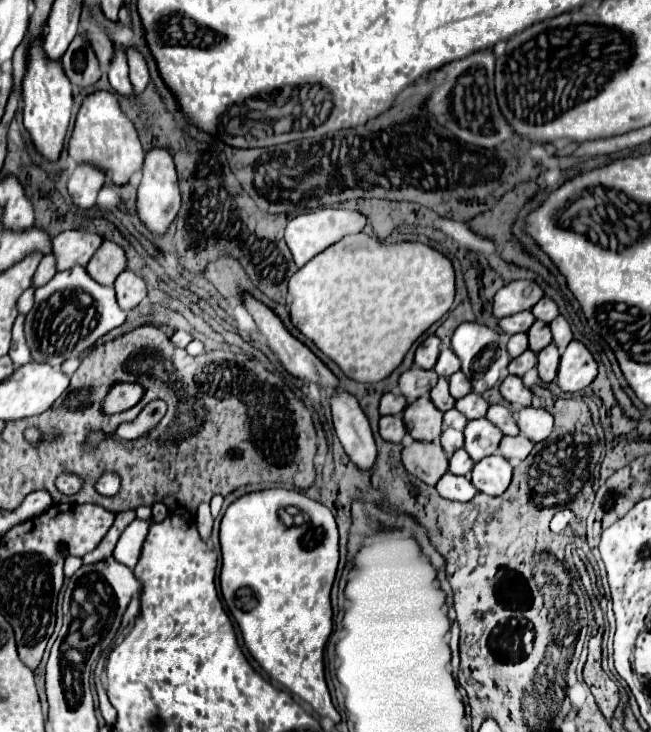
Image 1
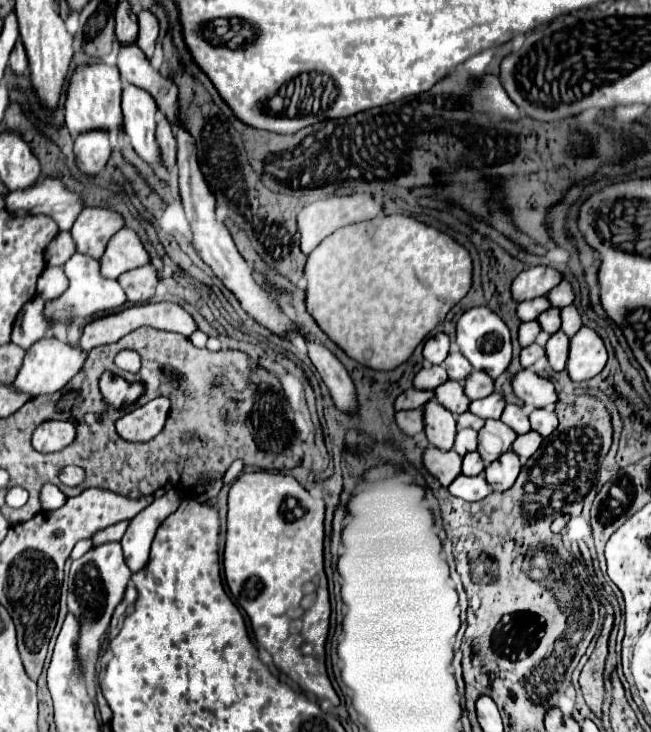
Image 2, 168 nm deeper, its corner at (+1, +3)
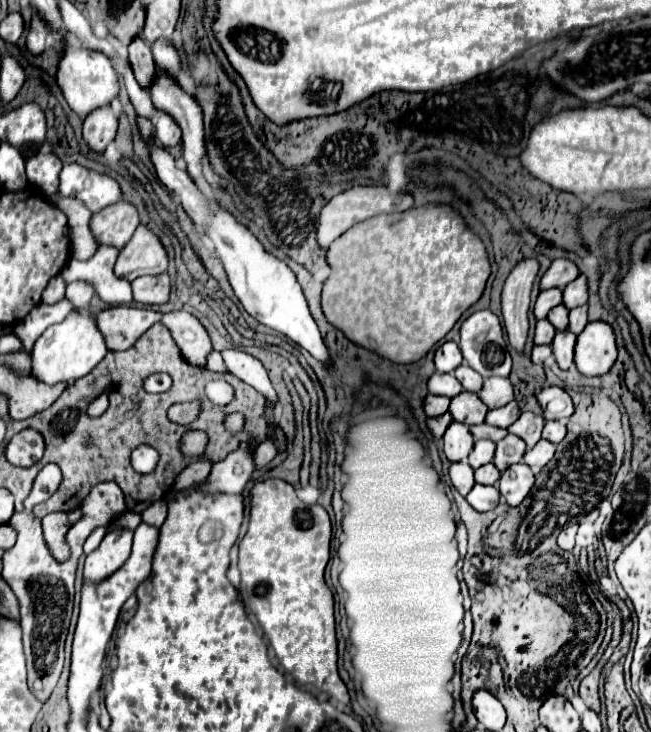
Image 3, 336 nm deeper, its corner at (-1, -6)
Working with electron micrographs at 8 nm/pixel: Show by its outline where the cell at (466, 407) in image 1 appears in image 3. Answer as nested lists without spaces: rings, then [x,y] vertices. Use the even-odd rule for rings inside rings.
[[[509,402],[509,404],[501,406],[501,408],[489,410],[487,416],[485,416],[485,422],[491,424],[491,426],[497,426],[497,428],[507,428],[517,418],[519,418],[519,406],[517,406],[517,402]]]

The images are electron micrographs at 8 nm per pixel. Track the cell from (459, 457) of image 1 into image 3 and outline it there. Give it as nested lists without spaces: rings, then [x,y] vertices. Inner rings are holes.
[[[483,464],[475,470],[475,482],[479,484],[495,484],[499,480],[501,472],[493,464]]]

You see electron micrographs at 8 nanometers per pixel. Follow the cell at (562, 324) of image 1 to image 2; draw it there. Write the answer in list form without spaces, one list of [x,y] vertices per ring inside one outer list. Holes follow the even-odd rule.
[[[575,305],[561,309],[561,321],[561,329],[567,333],[567,337],[573,337],[581,329],[581,315]]]

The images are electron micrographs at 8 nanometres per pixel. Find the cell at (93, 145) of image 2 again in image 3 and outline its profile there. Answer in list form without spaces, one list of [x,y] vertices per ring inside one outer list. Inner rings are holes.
[[[111,106],[101,108],[99,112],[91,112],[91,116],[83,122],[83,140],[87,148],[95,154],[103,154],[105,148],[115,140],[117,132],[117,116]]]

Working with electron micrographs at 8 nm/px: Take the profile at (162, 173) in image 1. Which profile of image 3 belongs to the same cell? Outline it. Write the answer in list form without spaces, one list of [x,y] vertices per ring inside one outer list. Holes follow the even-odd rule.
[[[157,114],[155,118],[155,128],[157,128],[157,140],[167,146],[173,148],[179,144],[179,128],[175,128],[175,122],[169,116]]]

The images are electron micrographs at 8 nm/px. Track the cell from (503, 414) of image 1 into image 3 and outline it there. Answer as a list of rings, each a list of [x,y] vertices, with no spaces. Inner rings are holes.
[[[523,412],[519,416],[519,420],[513,422],[507,428],[507,432],[519,436],[527,444],[527,448],[533,448],[541,440],[541,428],[543,428],[543,424],[545,424],[543,416],[533,414],[533,412]]]

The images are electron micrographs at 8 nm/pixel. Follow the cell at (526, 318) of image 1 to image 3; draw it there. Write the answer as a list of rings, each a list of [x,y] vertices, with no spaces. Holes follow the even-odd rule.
[[[547,290],[543,294],[539,294],[537,302],[535,302],[535,308],[533,308],[533,316],[535,320],[543,320],[547,318],[549,310],[559,306],[561,304],[561,290]]]

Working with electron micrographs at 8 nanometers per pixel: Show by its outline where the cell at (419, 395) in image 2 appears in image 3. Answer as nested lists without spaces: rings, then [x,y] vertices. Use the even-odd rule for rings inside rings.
[[[427,394],[423,400],[423,410],[427,416],[439,416],[447,412],[447,404],[449,398],[447,396],[435,396],[435,394]]]

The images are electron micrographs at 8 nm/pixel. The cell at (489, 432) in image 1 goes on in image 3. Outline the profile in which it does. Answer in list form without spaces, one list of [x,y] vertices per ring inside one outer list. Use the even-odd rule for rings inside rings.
[[[507,434],[503,440],[497,442],[493,464],[503,472],[507,466],[521,462],[523,452],[525,452],[525,442],[513,434]]]

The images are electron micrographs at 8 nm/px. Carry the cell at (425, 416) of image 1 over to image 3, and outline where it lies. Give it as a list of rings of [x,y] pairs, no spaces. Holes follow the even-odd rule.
[[[453,422],[447,426],[443,434],[443,452],[449,462],[461,462],[469,456],[473,448],[473,436],[469,428],[461,422]]]

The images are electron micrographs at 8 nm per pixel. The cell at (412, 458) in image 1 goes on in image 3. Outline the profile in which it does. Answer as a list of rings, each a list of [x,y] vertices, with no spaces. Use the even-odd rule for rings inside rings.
[[[451,462],[449,464],[449,478],[451,484],[457,488],[461,496],[467,496],[467,492],[473,488],[473,468],[467,462]]]

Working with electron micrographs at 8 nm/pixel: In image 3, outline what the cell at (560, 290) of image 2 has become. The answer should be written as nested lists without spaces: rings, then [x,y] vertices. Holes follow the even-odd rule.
[[[579,276],[575,282],[563,288],[563,304],[569,310],[573,310],[577,306],[583,306],[585,302],[587,302],[587,278]]]

